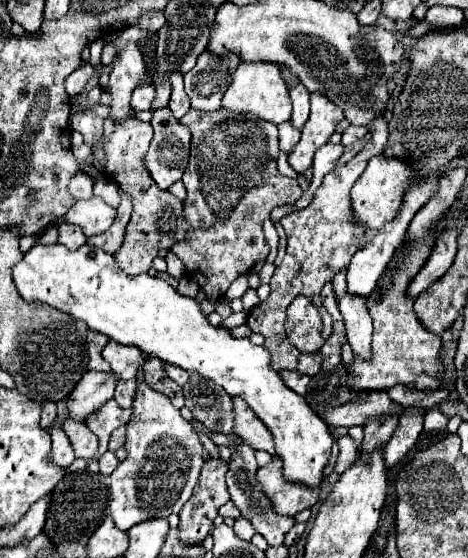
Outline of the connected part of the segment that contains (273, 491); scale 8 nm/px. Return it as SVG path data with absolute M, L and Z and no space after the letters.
M273 458L269 464L259 468L257 478L263 492L273 502L275 512L283 516L295 516L319 500L319 490L309 490L309 486L297 486L295 482L285 482L285 478L281 478L279 458Z

